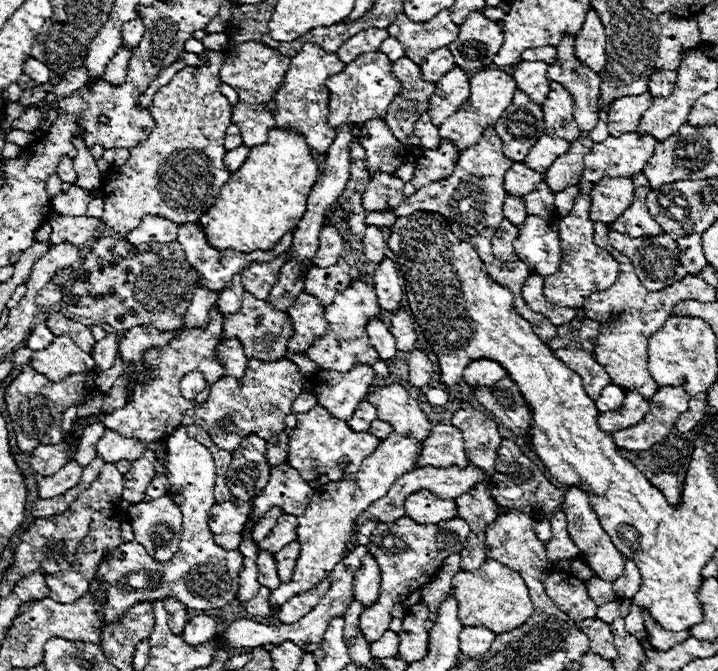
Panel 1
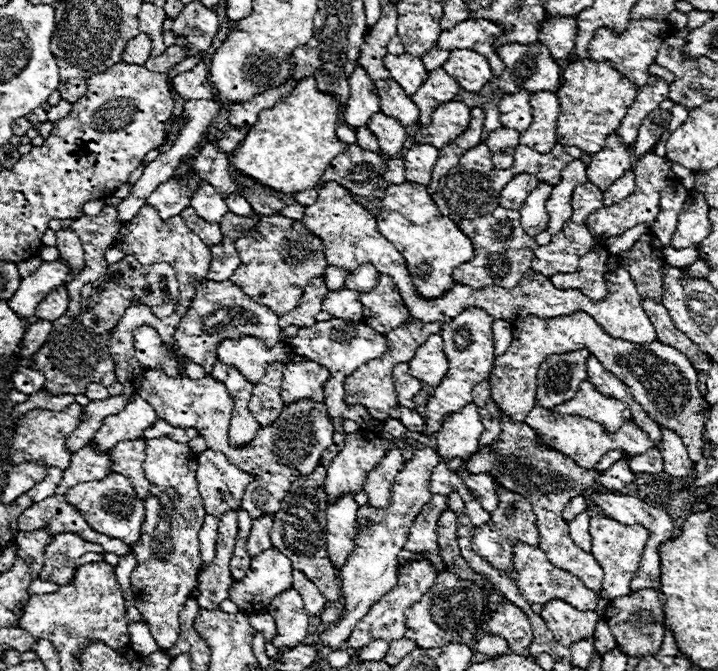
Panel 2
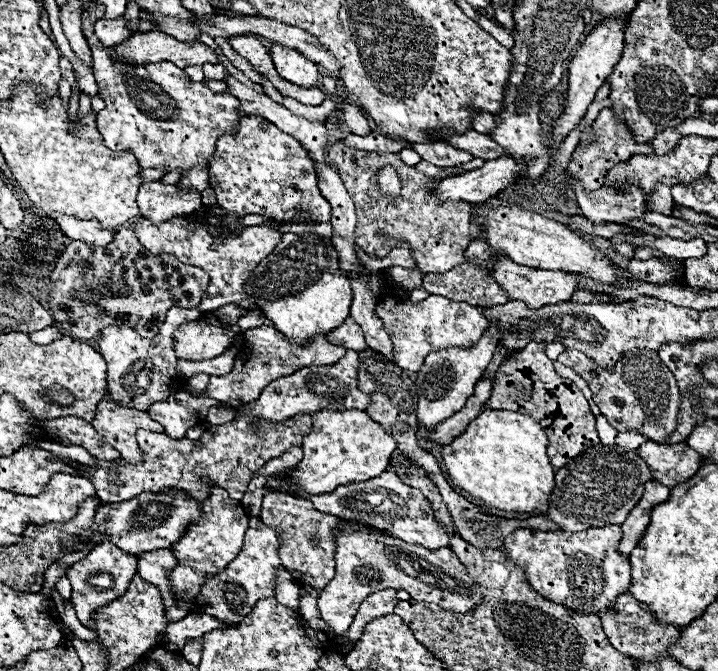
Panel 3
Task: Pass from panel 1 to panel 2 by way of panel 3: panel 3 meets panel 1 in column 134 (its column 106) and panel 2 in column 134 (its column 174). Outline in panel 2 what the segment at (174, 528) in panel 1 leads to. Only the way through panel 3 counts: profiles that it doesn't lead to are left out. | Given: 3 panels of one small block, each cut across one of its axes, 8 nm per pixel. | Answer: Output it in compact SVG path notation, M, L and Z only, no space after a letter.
M110 474L106 476L106 480L98 480L98 482L76 484L64 494L64 498L78 512L82 512L82 518L96 532L124 540L126 544L134 544L140 538L140 528L144 522L144 502L136 496L134 488L122 474Z

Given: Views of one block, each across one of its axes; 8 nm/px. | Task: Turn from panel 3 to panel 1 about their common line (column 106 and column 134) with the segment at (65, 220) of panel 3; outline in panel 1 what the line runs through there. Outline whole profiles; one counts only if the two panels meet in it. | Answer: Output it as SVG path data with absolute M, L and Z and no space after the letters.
M146 214L138 228L128 232L130 244L146 244L146 242L174 242L178 236L178 224L168 218Z

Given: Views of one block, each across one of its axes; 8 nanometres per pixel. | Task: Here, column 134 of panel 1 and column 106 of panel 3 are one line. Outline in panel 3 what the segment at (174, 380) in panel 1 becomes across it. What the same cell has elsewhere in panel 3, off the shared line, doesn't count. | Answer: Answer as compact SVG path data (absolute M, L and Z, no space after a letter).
M106 392L100 400L100 412L96 412L96 418L92 420L92 426L102 434L118 452L122 458L130 462L140 460L140 448L136 444L136 430L146 428L150 432L164 432L164 428L150 418L148 412L134 410L128 406L122 406L112 400L112 396Z

